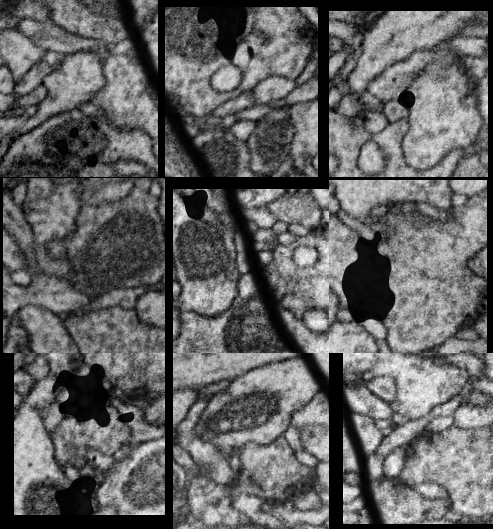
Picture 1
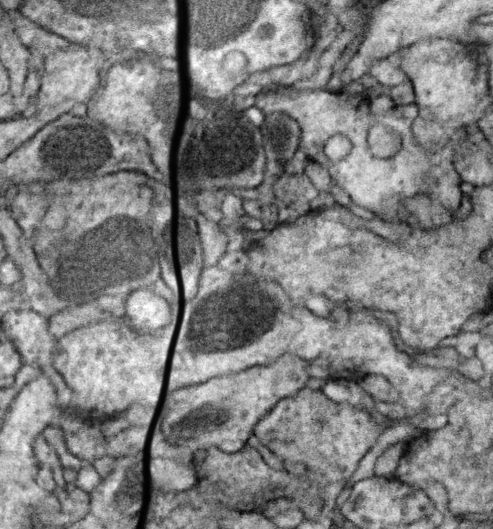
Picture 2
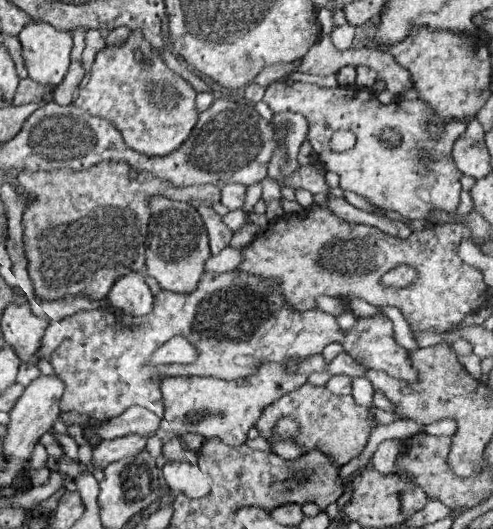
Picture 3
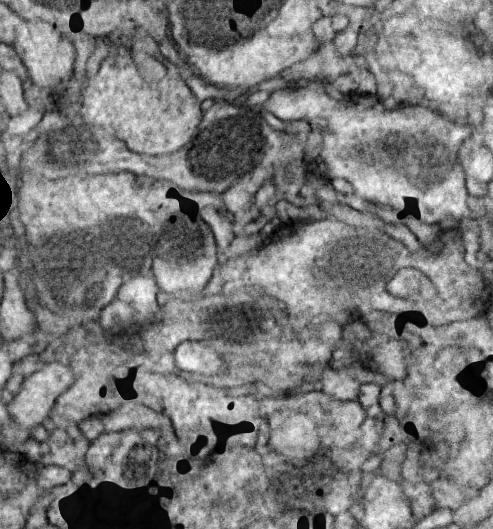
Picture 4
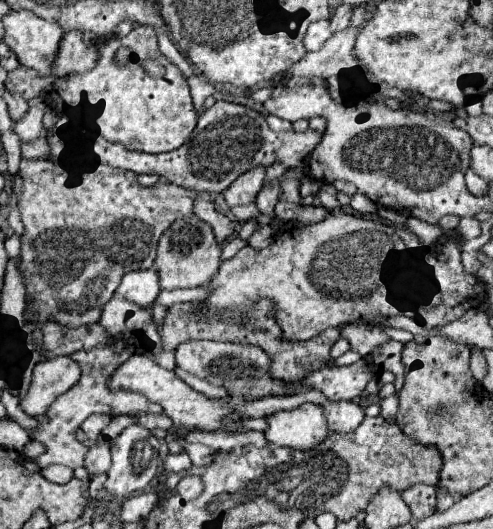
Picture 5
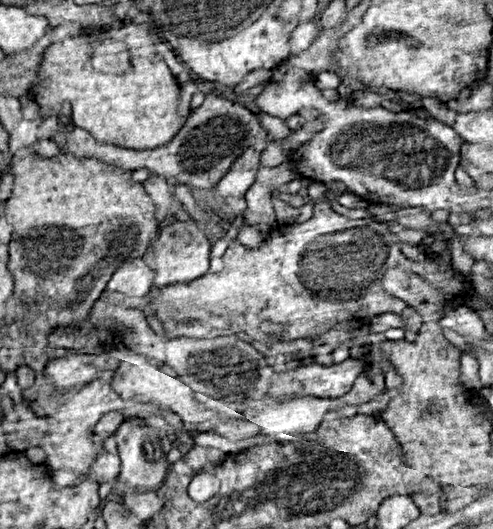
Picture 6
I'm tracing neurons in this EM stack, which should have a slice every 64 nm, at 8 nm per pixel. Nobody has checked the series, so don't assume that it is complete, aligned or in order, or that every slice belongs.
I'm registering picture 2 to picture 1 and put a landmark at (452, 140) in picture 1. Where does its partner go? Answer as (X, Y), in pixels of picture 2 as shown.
(461, 125)

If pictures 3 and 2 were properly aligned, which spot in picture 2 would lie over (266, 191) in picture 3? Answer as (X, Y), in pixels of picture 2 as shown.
(263, 197)

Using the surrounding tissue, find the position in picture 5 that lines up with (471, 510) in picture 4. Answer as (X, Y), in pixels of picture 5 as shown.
(471, 510)

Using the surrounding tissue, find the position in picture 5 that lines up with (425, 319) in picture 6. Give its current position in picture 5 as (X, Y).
(435, 321)

